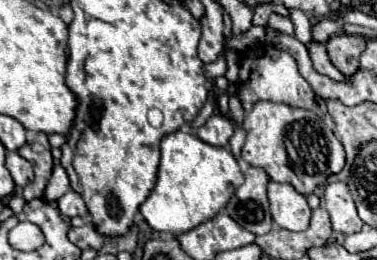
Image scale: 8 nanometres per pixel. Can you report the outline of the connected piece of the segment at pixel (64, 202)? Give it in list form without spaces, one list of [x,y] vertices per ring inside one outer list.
[[[68,190],[60,200],[56,200],[58,204],[58,210],[62,216],[68,216],[68,218],[74,218],[74,216],[82,216],[82,218],[88,218],[88,208],[82,200],[80,194],[76,194],[74,190]]]

